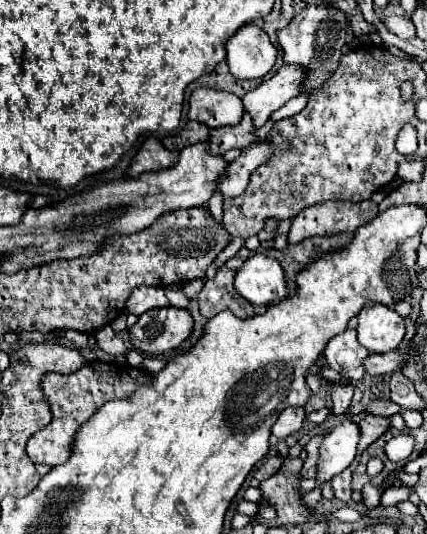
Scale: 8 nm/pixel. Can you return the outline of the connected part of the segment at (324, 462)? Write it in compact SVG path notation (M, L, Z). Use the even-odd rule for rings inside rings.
M346 418L328 436L324 436L316 464L316 484L330 482L336 474L340 474L340 470L350 466L356 456L358 438L360 434L356 430L356 422L350 418Z

